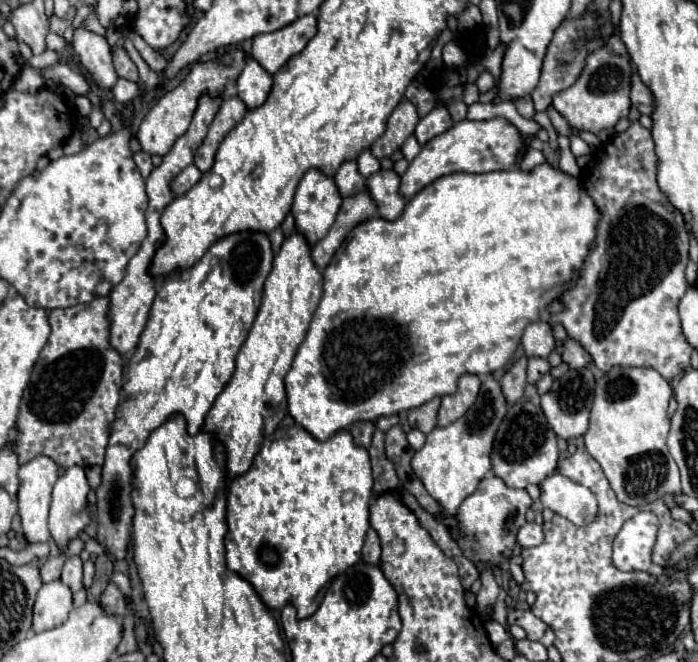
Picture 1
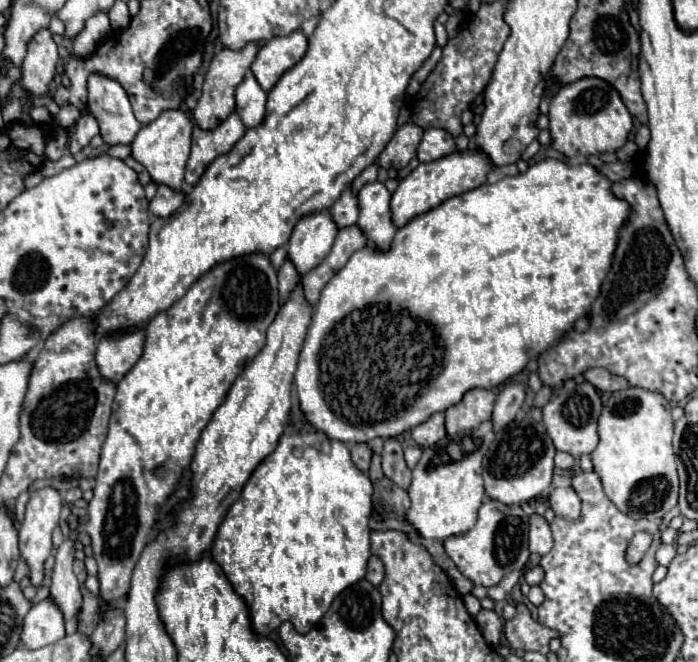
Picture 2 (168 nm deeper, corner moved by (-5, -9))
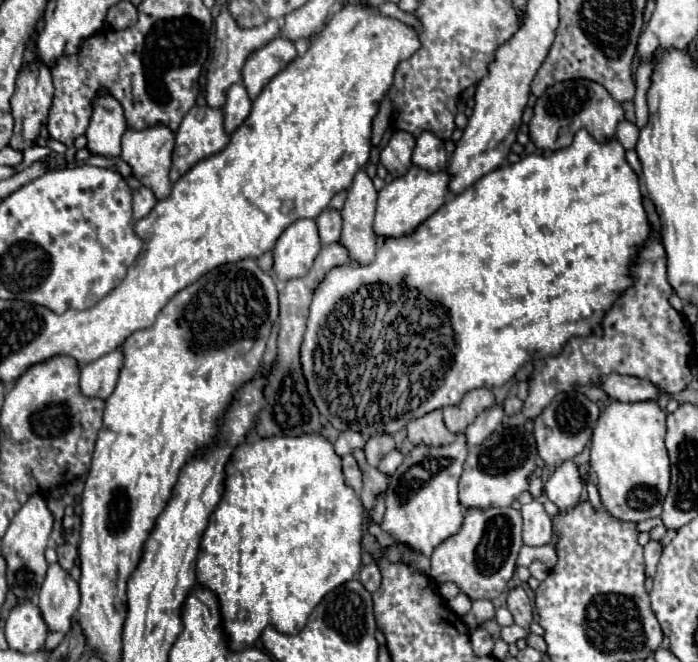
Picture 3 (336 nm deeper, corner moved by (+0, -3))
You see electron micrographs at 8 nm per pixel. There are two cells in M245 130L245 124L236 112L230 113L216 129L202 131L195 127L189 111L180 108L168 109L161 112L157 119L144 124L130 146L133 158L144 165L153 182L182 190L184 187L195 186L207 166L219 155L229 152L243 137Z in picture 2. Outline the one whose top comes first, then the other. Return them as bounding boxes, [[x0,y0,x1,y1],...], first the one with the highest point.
[[130,108,194,190],[184,112,246,187]]

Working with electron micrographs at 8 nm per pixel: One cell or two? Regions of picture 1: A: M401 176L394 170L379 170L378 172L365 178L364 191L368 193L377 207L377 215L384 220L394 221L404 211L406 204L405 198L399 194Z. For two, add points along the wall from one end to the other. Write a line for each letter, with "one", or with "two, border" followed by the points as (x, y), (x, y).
A: one

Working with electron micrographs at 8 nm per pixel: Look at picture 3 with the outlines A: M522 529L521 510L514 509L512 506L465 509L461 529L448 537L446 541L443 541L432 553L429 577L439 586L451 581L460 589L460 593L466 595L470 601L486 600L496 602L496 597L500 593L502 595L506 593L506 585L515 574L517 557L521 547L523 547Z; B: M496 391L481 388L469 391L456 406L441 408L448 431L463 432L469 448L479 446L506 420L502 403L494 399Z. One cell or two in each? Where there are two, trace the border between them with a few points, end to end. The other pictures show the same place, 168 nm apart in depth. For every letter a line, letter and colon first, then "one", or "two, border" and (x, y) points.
A: one
B: two, border (498, 402), (485, 409), (462, 431)

